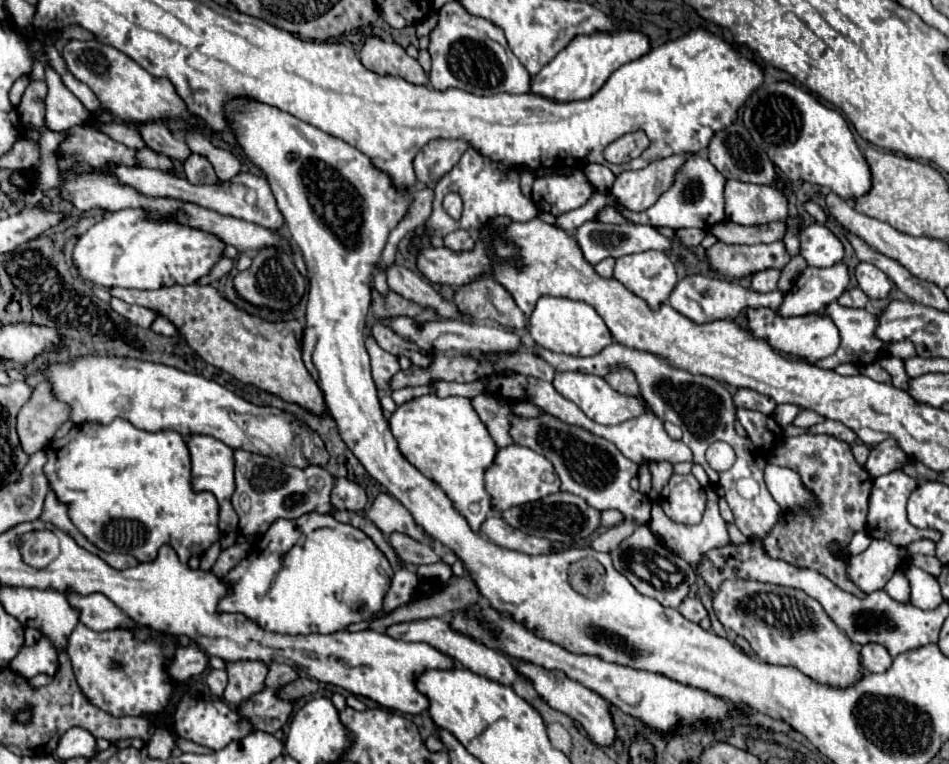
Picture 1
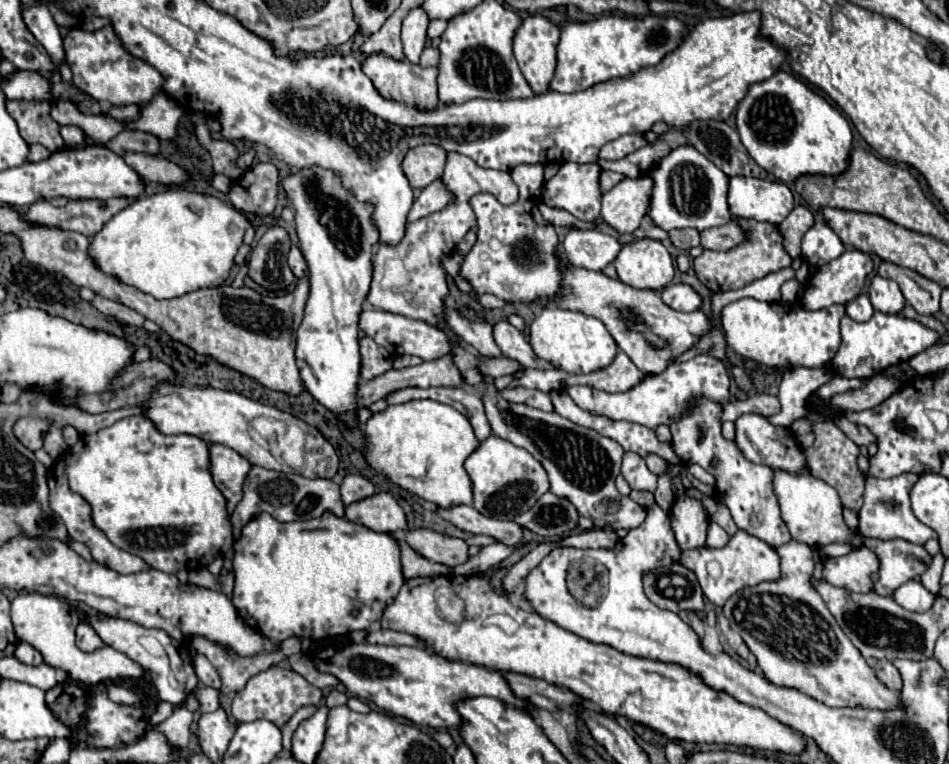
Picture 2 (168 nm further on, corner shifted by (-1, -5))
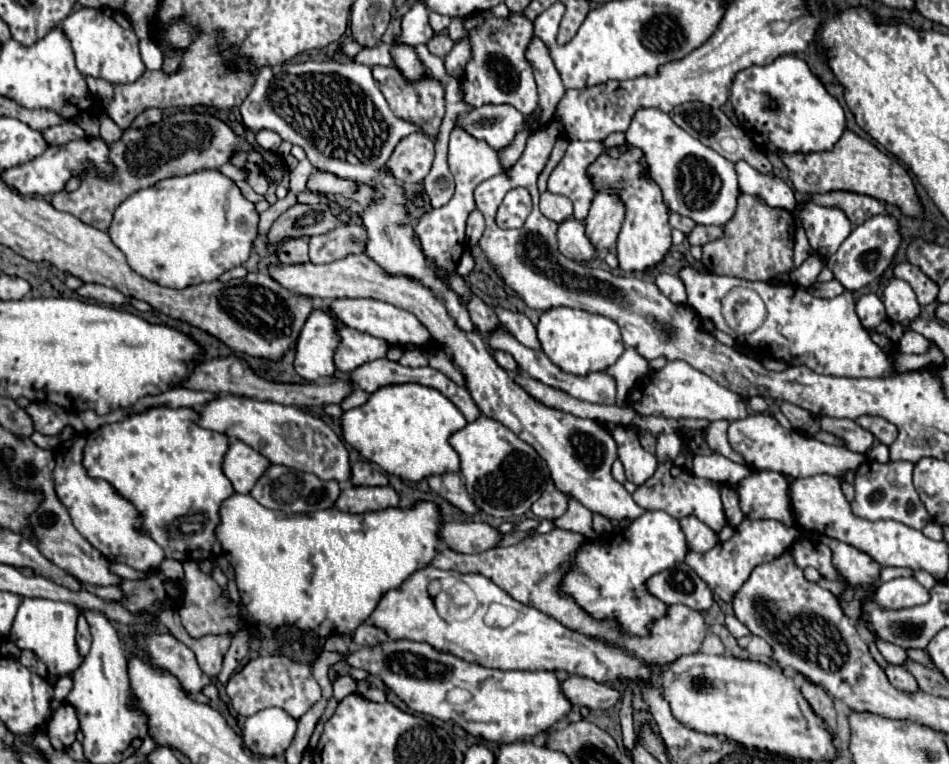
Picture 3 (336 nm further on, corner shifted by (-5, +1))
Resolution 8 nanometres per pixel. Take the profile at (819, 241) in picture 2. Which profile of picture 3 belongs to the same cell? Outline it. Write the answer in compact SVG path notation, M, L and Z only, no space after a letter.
M806 200L798 214L812 252L824 260L830 258L852 232L846 214L838 208L824 208Z

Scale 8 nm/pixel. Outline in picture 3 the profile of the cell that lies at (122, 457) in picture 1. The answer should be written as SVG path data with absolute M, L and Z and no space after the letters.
M150 408L88 434L82 458L86 474L110 482L122 498L132 502L142 520L138 528L164 550L166 558L180 562L198 552L204 552L204 560L222 554L216 536L220 504L234 494L222 472L228 438L200 428L196 420L198 414L190 408Z

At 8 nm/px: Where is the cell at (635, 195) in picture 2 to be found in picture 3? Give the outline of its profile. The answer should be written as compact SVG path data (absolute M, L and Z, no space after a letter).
M610 190L598 192L586 218L586 234L598 250L608 250L616 244L624 218L626 204L622 204L622 194Z

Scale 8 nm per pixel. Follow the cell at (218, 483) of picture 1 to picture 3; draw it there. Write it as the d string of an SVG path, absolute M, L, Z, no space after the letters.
M234 440L228 446L222 470L238 494L248 494L268 466L270 466L268 458L252 450L248 444Z

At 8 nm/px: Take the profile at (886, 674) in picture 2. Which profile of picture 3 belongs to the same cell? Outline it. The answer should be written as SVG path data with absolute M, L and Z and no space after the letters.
M888 666L886 668L886 676L888 676L890 684L894 688L898 688L898 690L904 690L904 692L916 692L918 690L918 682L902 666Z

